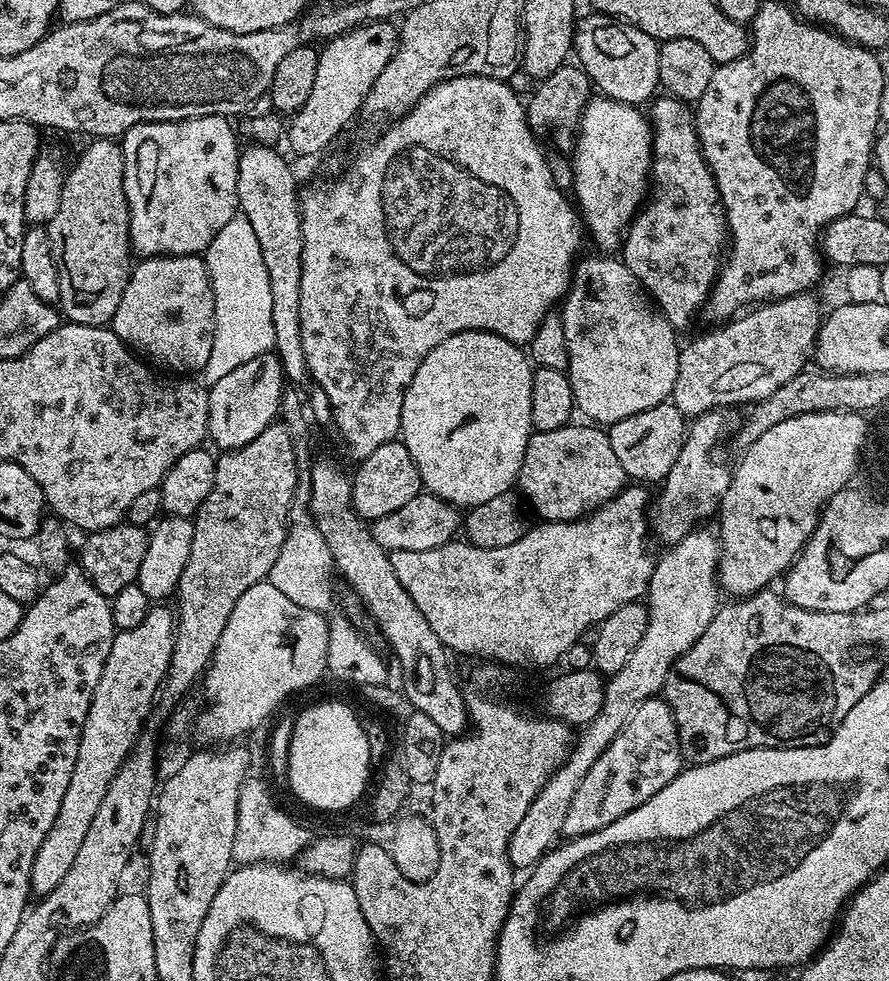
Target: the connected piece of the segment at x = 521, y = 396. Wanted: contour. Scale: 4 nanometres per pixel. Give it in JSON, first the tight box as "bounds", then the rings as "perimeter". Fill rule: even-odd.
{"bounds":[400,332,534,510],"perimeter":[[[459,332],[446,338],[446,342],[438,342],[438,346],[434,346],[434,350],[430,350],[430,354],[426,354],[426,358],[422,358],[422,366],[418,366],[402,402],[400,436],[417,468],[421,485],[427,491],[433,492],[435,496],[446,502],[455,504],[461,510],[473,508],[482,502],[490,502],[490,498],[503,492],[513,491],[514,485],[520,478],[520,467],[522,466],[522,458],[526,454],[528,440],[534,431],[530,422],[530,386],[532,385],[533,371],[533,365],[521,345],[510,342],[493,332]]]}

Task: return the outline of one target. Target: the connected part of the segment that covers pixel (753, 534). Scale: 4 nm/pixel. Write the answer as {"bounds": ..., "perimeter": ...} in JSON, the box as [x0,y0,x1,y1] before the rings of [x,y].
{"bounds":[716,412,868,598],"perimeter":[[[811,412],[778,426],[770,426],[766,434],[747,445],[740,465],[732,468],[732,481],[720,503],[718,521],[718,547],[720,558],[716,562],[716,575],[721,589],[729,592],[729,597],[743,598],[765,591],[772,579],[783,577],[799,556],[804,543],[812,537],[812,531],[820,521],[824,505],[834,494],[853,483],[852,475],[860,464],[860,451],[868,440],[865,417],[858,412]]]}

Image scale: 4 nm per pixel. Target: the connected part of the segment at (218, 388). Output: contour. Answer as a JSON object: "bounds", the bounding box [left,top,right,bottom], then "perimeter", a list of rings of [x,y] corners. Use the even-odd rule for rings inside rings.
{"bounds":[208,353,286,451],"perimeter":[[[273,353],[252,358],[209,387],[208,436],[221,451],[248,445],[277,419],[286,379],[279,359]]]}

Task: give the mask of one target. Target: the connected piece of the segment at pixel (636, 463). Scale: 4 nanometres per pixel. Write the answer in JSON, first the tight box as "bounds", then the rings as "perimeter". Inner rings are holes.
{"bounds":[606,402,686,486],"perimeter":[[[665,402],[607,425],[606,431],[625,477],[644,486],[656,486],[664,481],[666,474],[670,474],[670,466],[674,466],[678,459],[678,450],[682,450],[686,418],[675,404]]]}

